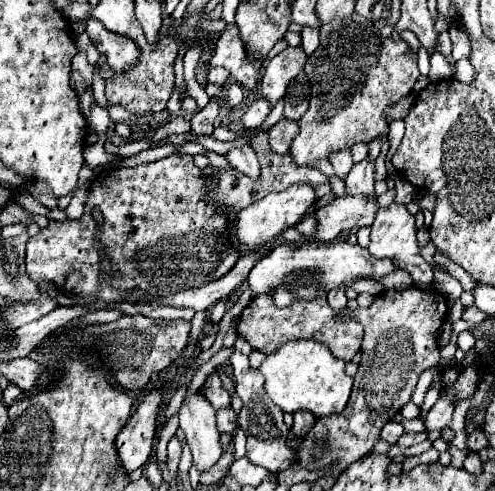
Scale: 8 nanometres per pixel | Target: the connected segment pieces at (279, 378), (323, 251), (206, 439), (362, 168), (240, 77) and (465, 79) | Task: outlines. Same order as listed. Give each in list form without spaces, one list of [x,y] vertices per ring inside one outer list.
[[[313,339],[285,343],[277,353],[267,355],[259,371],[263,373],[265,389],[277,407],[289,413],[305,409],[317,419],[341,413],[353,387],[353,377],[345,373],[345,361],[333,357],[327,345]]]
[[[335,239],[329,243],[309,241],[297,249],[291,245],[279,245],[265,257],[261,257],[247,275],[251,297],[267,293],[273,297],[277,307],[289,307],[295,301],[313,301],[319,293],[329,293],[331,289],[347,289],[355,281],[371,277],[381,279],[397,271],[395,261],[371,257],[369,249],[361,245],[351,245],[345,239]]]
[[[197,391],[185,397],[179,409],[179,427],[191,447],[193,463],[199,471],[207,471],[219,459],[221,443],[215,427],[215,409],[203,393]]]
[[[369,157],[355,163],[351,173],[345,179],[349,195],[369,195],[369,197],[373,197],[375,195],[375,191],[373,191],[373,183],[375,183],[373,173],[375,173],[375,163],[369,161]]]
[[[229,25],[221,37],[215,41],[215,49],[213,49],[213,57],[209,61],[209,67],[223,67],[231,73],[231,77],[253,89],[257,85],[259,79],[259,63],[251,63],[245,57],[245,49],[239,37],[239,31],[235,25]]]
[[[462,59],[455,64],[456,71],[453,78],[463,83],[472,83],[474,79],[475,71],[468,59]]]

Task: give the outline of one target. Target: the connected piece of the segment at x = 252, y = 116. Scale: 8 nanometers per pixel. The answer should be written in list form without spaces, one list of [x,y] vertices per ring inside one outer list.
[[[255,99],[253,105],[247,109],[247,113],[241,117],[241,121],[247,129],[255,129],[263,123],[263,119],[269,115],[269,111],[271,111],[271,107],[265,99]]]

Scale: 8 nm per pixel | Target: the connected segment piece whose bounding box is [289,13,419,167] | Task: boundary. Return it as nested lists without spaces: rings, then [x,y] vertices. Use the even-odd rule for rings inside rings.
[[[357,13],[323,25],[321,45],[307,57],[305,73],[311,83],[311,103],[299,119],[299,133],[289,149],[299,167],[313,167],[315,161],[329,159],[331,153],[387,133],[383,109],[409,95],[419,77],[417,55],[409,45],[381,35],[371,21]]]

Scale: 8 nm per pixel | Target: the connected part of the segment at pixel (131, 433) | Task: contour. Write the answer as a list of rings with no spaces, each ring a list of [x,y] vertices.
[[[153,389],[149,395],[145,395],[145,399],[139,403],[135,413],[129,417],[127,425],[119,431],[115,439],[119,463],[127,473],[139,469],[153,453],[155,421],[161,403],[161,389]]]

